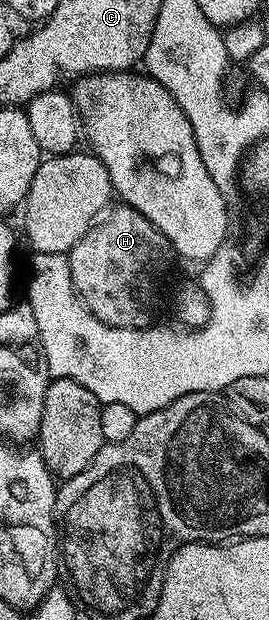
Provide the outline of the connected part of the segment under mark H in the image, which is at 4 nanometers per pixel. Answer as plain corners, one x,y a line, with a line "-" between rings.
112,207
102,219
92,224
89,231
66,253
69,274
75,293
101,322
111,328
145,328
152,323
151,307
155,304
155,283
158,282
159,275
166,270
171,256
173,257
173,249
165,234
161,234
161,230
157,230
157,226
149,222
149,218
132,208
118,207

